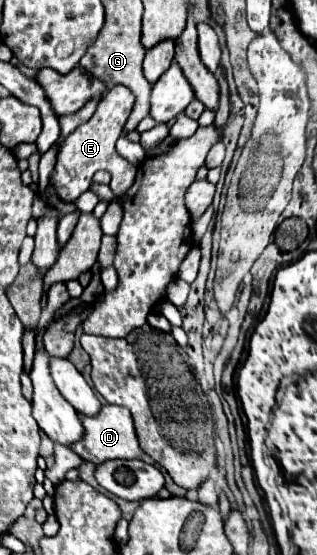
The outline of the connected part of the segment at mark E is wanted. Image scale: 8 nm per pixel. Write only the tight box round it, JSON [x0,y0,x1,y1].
[52,86,136,202]

